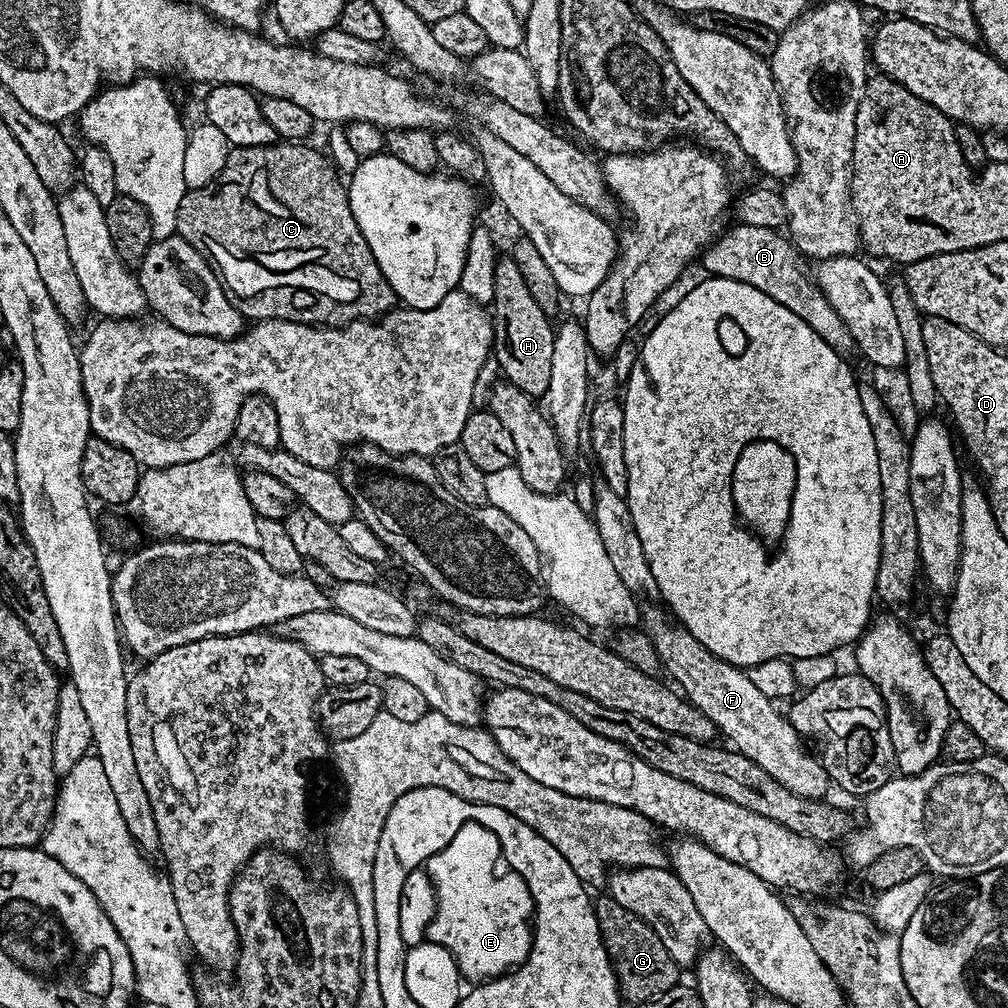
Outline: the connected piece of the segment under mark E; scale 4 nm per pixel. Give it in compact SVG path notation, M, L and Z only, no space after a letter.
M470 822L424 864L436 894L435 916L428 926L427 939L451 952L467 981L482 982L505 975L520 967L532 948L532 895L516 872L495 874L501 856L498 838L484 826Z

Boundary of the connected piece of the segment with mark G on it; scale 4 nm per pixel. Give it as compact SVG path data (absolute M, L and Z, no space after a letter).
M601 895L594 907L598 918L598 930L602 934L602 942L606 946L606 954L612 963L616 981L620 987L621 997L636 1006L643 1006L647 1000L657 1000L666 990L677 987L676 972L678 966L670 958L666 946L662 946L662 938L654 934L654 930L638 914L630 914L626 906L618 906L614 898Z

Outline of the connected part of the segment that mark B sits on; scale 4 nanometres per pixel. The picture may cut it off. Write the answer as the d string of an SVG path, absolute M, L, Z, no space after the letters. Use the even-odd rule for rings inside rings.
M733 223L704 249L703 260L709 277L721 276L746 282L754 286L754 290L770 294L774 302L782 302L786 310L794 310L794 314L798 314L798 318L802 318L802 322L806 322L810 330L814 330L814 334L818 334L818 338L826 341L834 351L841 354L853 351L852 335L846 330L846 322L838 310L826 302L826 294L822 294L809 269L808 272L804 269L805 261L783 231Z

